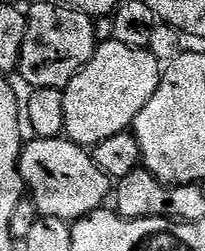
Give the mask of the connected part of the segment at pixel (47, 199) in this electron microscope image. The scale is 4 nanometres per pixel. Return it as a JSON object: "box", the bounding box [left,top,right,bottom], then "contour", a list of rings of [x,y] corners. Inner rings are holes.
{"box":[21,136,111,222],"contour":[[[64,136],[43,139],[33,137],[24,142],[21,150],[21,184],[27,190],[28,196],[32,197],[38,214],[42,217],[54,217],[67,222],[74,222],[95,212],[106,204],[111,197],[111,179],[93,162],[93,154],[84,145],[66,139]]]}

